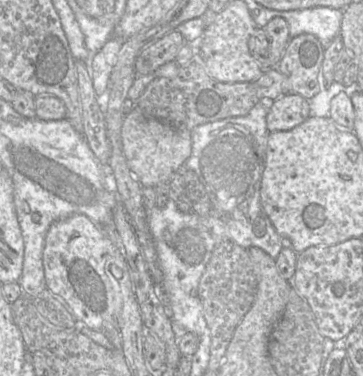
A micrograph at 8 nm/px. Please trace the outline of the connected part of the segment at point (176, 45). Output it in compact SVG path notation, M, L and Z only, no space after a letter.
M179 31L169 32L140 52L134 63L134 73L137 76L147 75L163 64L175 61L184 42L186 41Z

